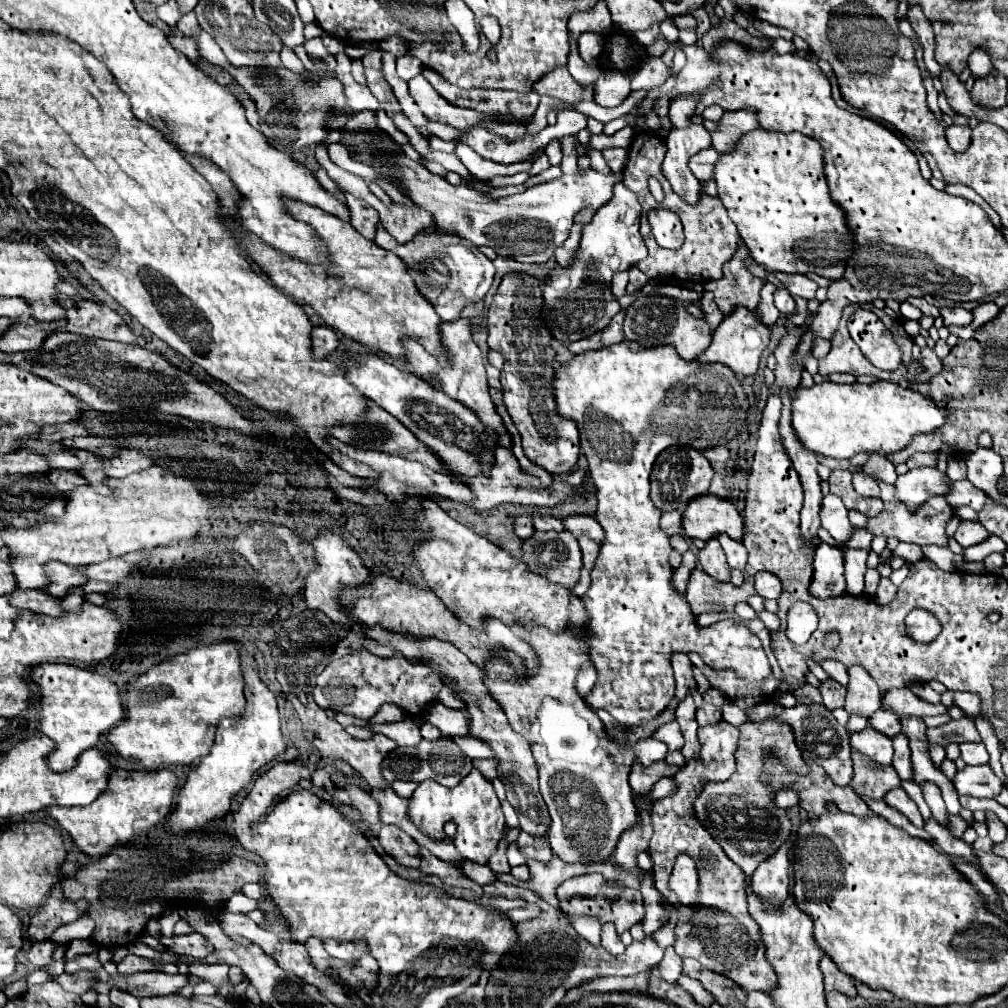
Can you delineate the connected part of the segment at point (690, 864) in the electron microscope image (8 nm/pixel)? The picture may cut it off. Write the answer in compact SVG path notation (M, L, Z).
M686 854L676 858L668 888L678 894L678 904L686 906L698 902L698 872L693 858Z

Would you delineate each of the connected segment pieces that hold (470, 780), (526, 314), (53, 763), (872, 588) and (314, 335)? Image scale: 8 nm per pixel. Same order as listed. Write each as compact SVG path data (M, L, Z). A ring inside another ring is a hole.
M472 768L472 772L456 788L446 788L434 780L420 782L414 796L410 798L408 816L432 840L444 840L444 824L454 822L458 826L454 844L460 858L478 864L488 864L488 858L496 852L498 842L508 830L492 782L486 780L476 768Z
M506 274L502 278L502 284L488 308L488 328L490 328L490 336L488 336L488 346L496 352L500 352L504 356L504 370L500 374L500 382L502 382L502 396L504 396L504 406L522 438L522 448L524 454L528 456L528 460L532 460L534 464L546 468L552 476L558 474L568 474L580 456L580 432L576 428L576 424L572 420L564 420L558 416L556 412L556 404L554 404L554 394L552 394L552 378L554 378L554 368L550 366L550 362L554 362L556 352L552 350L552 334L548 328L544 328L542 322L542 286L538 278L532 276L520 276L520 274Z
M46 662L46 664L38 664L32 668L30 680L38 686L38 700L40 700L38 730L44 736L52 738L56 744L54 750L46 756L48 768L52 768L52 772L64 772L66 768L74 768L74 760L78 758L78 754L84 752L86 748L94 748L100 734L114 728L124 716L122 704L120 704L120 692L116 688L116 684L96 672L88 672L88 670L70 666L70 664L48 664Z
M870 568L868 572L866 572L866 594L868 596L872 596L872 594L876 594L876 588L878 588L878 582L880 582L880 574L878 574L878 570L874 570L874 568Z
M312 326L310 332L310 340L312 340L312 356L318 360L324 360L326 354L334 352L338 346L338 338L334 334L334 330L326 328L326 326Z

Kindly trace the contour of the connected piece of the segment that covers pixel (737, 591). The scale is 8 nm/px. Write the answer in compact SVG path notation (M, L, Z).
M700 568L692 572L686 588L686 598L692 606L694 616L700 616L704 612L732 612L738 602L746 602L752 594L754 588L750 582L736 588L730 582L716 582Z

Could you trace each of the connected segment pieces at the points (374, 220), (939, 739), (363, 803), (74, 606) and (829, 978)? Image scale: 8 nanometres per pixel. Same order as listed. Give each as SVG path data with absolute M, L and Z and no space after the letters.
M346 198L346 204L350 208L350 224L368 240L374 240L376 236L376 226L378 226L378 212L368 206L364 200L358 200L358 198Z
M960 718L960 720L950 720L948 724L942 724L938 728L928 728L926 730L928 744L940 744L948 746L950 742L978 742L980 734L976 730L976 724L972 718Z
M348 784L346 790L348 790L348 796L350 796L350 806L354 806L362 814L362 820L370 828L380 828L382 824L378 820L378 802L372 798L372 794L354 786L354 784Z
M70 588L62 600L62 610L64 612L80 612L82 604L84 604L84 594L78 592L76 588Z
M822 958L822 974L824 974L824 986L826 990L840 990L846 996L856 996L856 986L854 980L840 972L838 966L830 958Z

